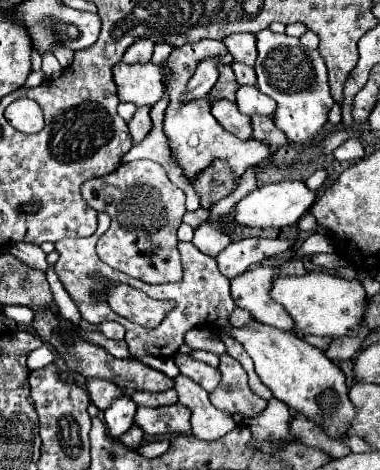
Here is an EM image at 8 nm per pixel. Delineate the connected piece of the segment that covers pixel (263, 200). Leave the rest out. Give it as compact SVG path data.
M277 182L267 184L243 198L233 212L233 224L245 228L285 228L295 224L315 202L315 192L311 192L303 182Z

